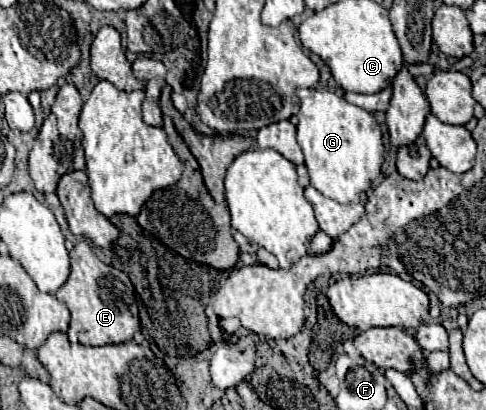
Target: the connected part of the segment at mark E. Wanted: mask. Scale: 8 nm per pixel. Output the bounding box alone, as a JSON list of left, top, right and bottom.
[56,242,140,346]

